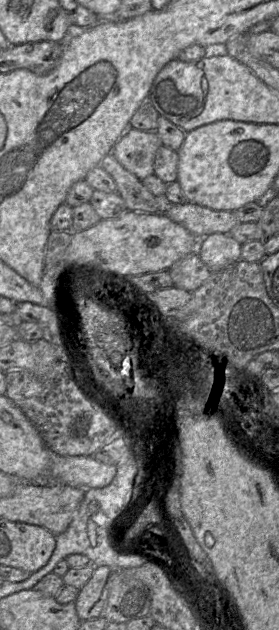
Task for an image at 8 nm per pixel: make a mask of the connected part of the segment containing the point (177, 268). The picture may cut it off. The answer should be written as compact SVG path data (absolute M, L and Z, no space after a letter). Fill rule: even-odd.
M192 252L174 263L169 269L169 273L174 286L186 291L196 290L212 275L196 252Z

